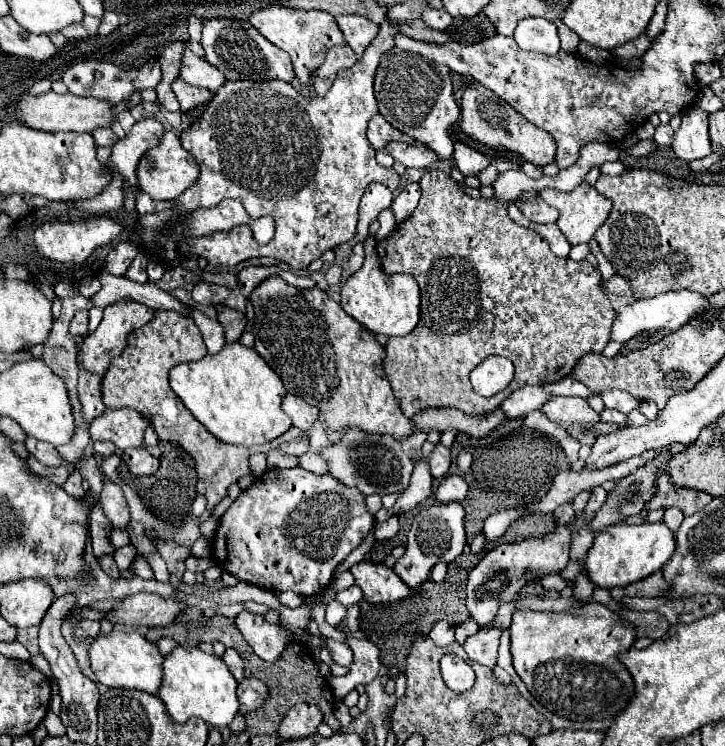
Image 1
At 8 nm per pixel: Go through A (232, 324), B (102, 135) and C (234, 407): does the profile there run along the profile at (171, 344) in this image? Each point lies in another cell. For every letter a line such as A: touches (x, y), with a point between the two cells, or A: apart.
A: apart
B: apart
C: touches (191, 412)

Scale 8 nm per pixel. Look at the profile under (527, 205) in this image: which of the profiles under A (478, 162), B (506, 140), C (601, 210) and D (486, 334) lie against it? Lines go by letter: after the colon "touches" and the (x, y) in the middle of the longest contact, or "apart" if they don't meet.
A: apart
B: apart
C: touches (549, 204)
D: touches (522, 192)

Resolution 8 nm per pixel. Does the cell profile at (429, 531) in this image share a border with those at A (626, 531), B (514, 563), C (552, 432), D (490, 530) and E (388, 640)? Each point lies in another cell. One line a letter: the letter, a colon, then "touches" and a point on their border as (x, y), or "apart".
A: apart
B: apart
C: touches (464, 512)
D: apart
E: touches (420, 584)

